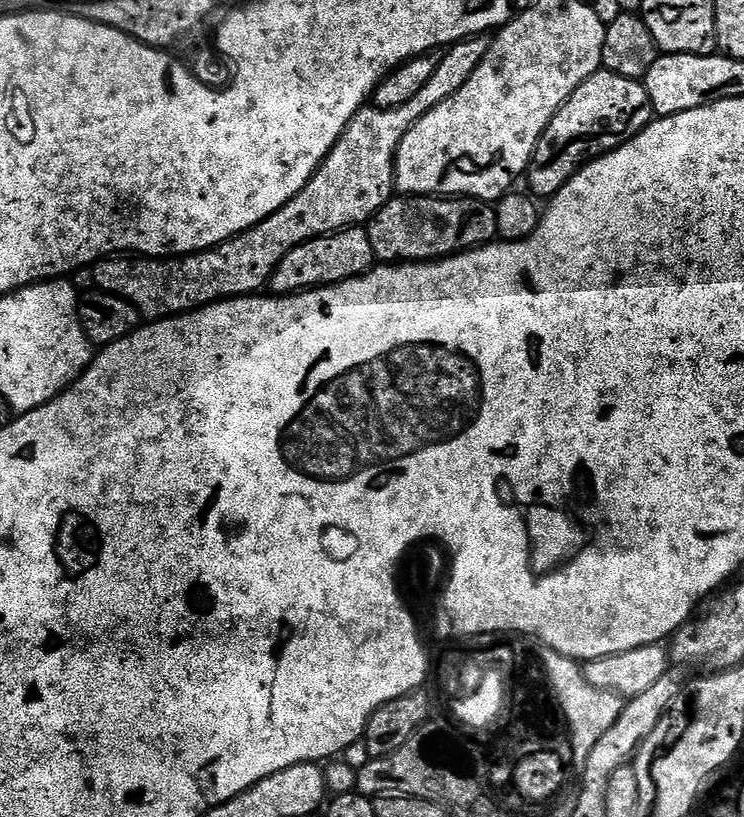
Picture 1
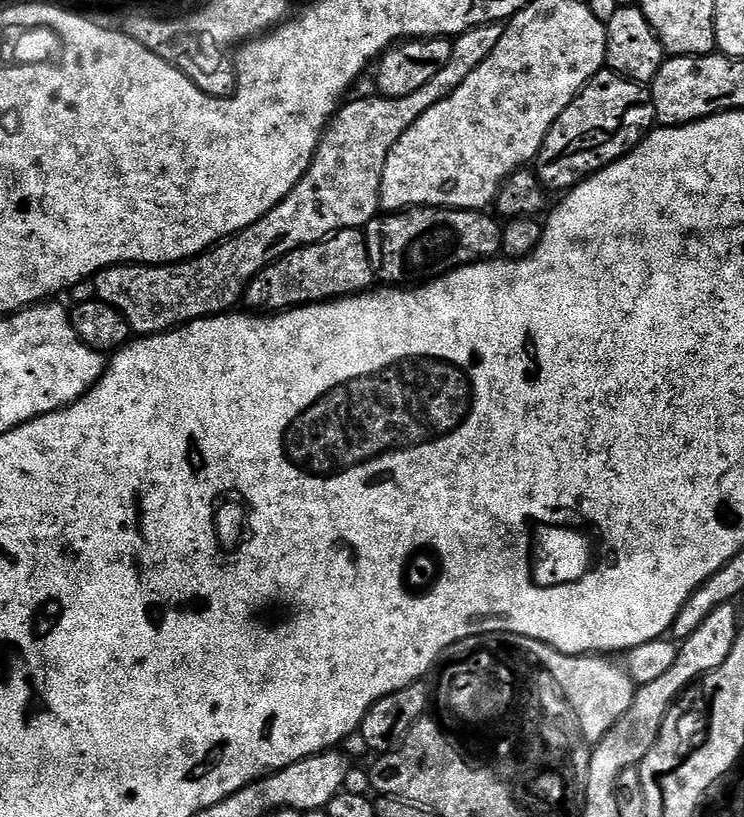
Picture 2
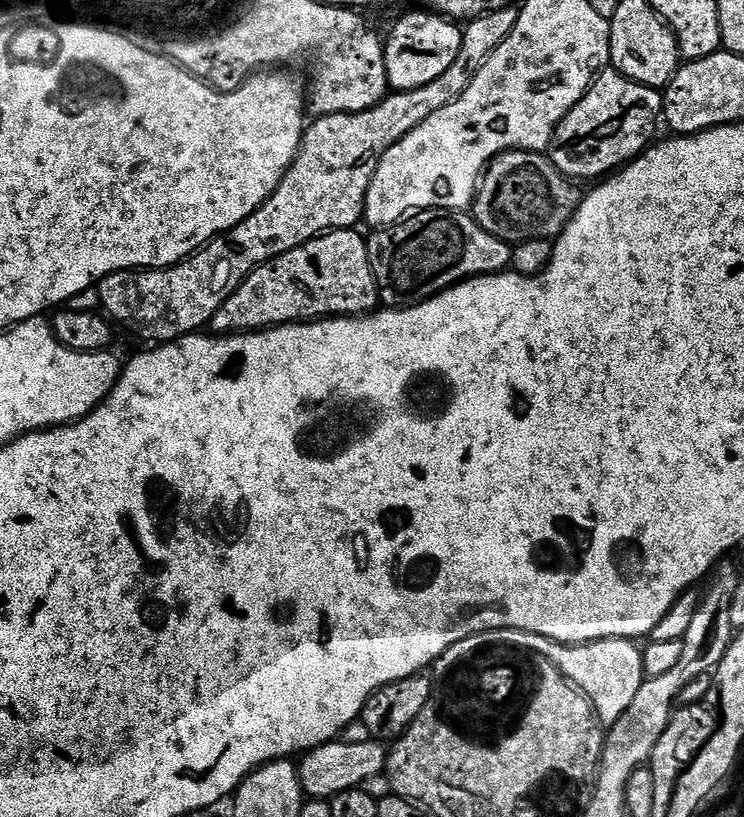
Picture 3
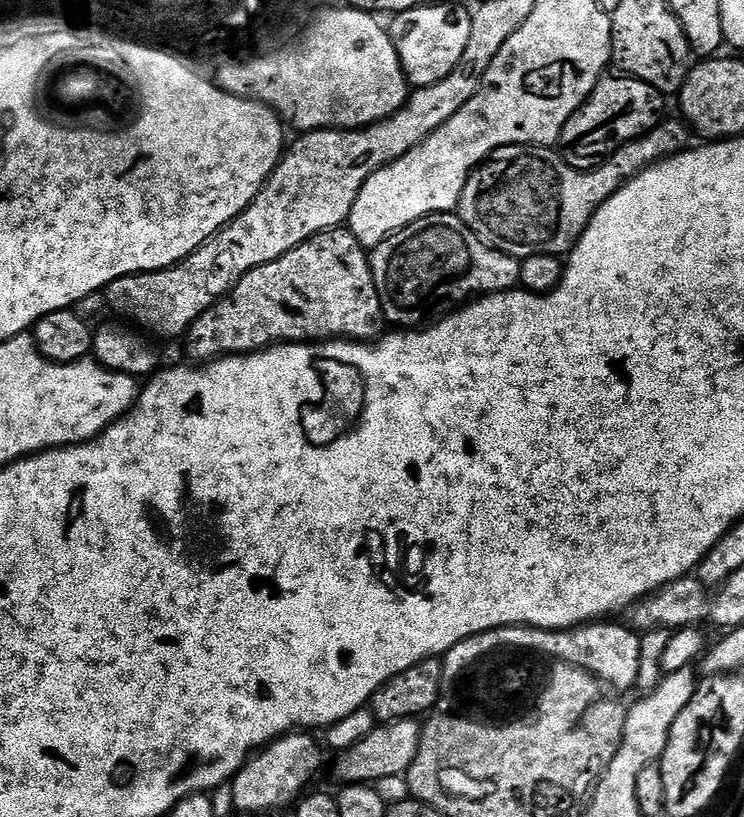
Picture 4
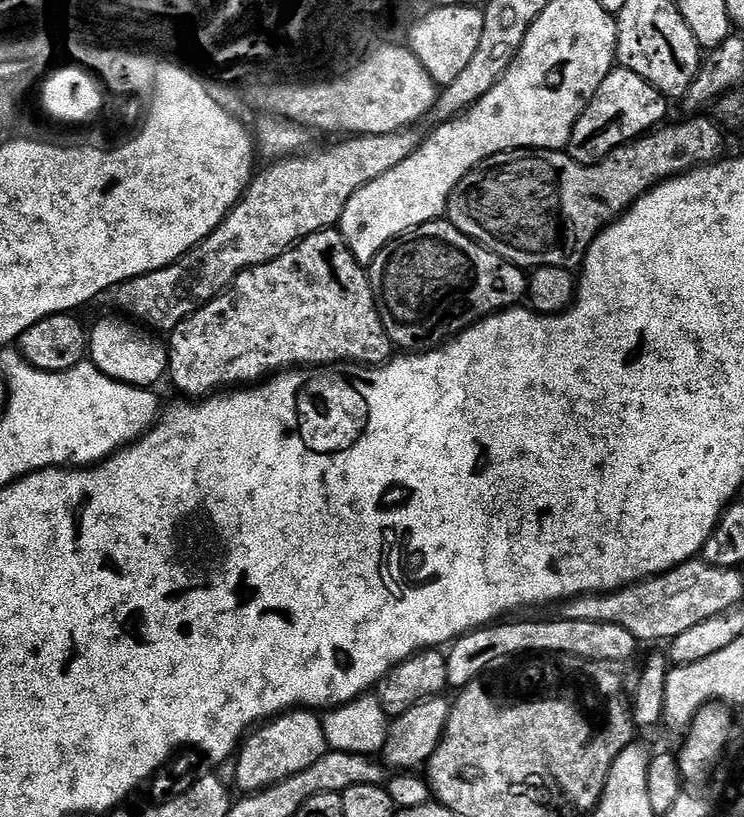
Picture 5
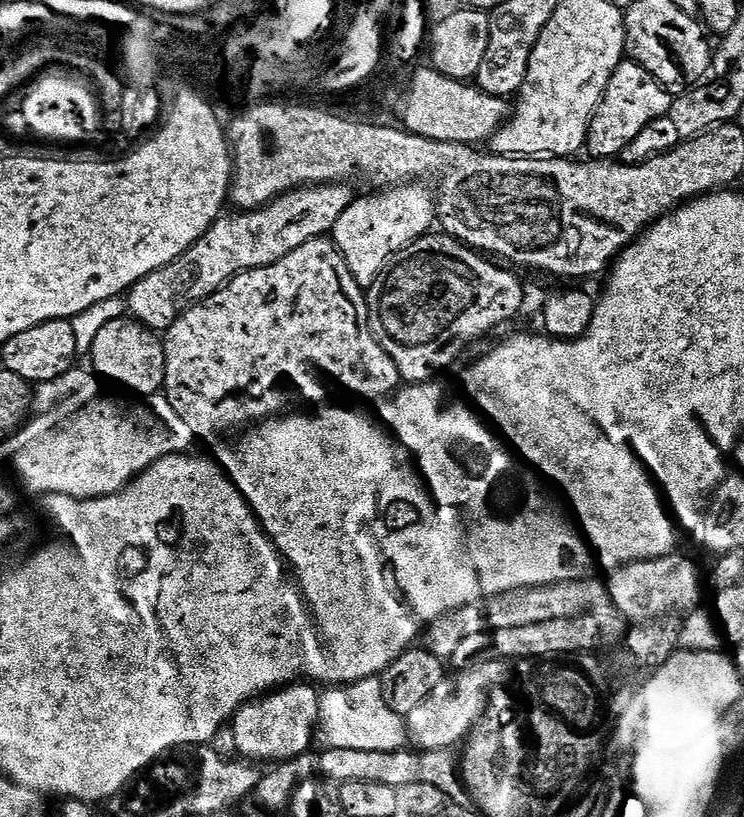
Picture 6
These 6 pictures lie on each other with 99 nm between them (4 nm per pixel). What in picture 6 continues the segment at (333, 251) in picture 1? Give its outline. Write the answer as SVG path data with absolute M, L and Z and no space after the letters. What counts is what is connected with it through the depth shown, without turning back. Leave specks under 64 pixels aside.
M331 239L311 240L270 266L239 272L210 298L188 308L163 333L163 395L190 426L193 437L212 440L235 430L239 424L252 426L287 413L295 400L309 400L312 406L325 403L328 387L337 384L371 402L387 398L401 387L398 366L386 354L368 323L365 289L350 274Z

